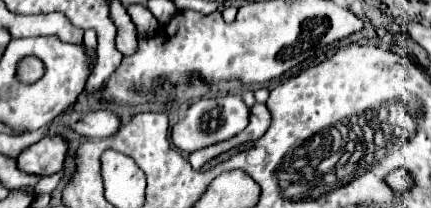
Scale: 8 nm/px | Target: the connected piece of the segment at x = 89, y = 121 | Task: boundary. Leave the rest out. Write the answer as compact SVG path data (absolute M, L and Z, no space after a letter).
M91 111L87 113L81 121L77 121L73 127L75 131L79 131L81 135L87 135L91 139L103 139L103 137L111 137L111 133L115 133L115 129L119 129L121 119L115 111Z

